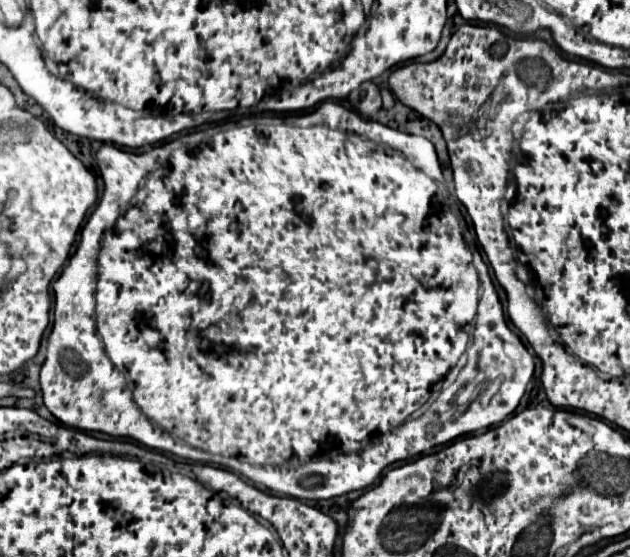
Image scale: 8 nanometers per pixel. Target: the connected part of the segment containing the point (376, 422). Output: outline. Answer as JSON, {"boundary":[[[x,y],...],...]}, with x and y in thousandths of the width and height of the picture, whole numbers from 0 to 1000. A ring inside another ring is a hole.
{"boundary":[[[530,180],[511,183],[490,203],[441,203],[441,215],[435,215],[441,223],[422,219],[406,226],[375,226],[368,233],[348,237],[365,217],[311,232],[222,276],[200,273],[181,259],[165,259],[152,273],[152,298],[165,334],[187,334],[187,341],[162,345],[146,388],[129,413],[121,456],[102,478],[92,506],[83,510],[86,585],[76,607],[73,646],[63,664],[70,729],[83,740],[83,747],[111,768],[165,776],[181,786],[210,786],[232,804],[270,811],[298,829],[321,829],[363,842],[410,876],[473,898],[514,898],[562,880],[578,880],[603,855],[613,837],[667,819],[689,801],[708,797],[743,776],[771,772],[806,750],[819,736],[844,680],[848,646],[825,607],[806,589],[797,546],[759,449],[752,449],[756,481],[749,478],[749,452],[740,442],[730,402],[711,370],[705,316],[690,320],[690,312],[702,312],[705,300],[695,273],[689,269],[689,259],[676,248],[606,226]],[[210,305],[241,309],[232,312],[229,327],[210,323]],[[492,406],[511,406],[511,420],[492,420]],[[232,485],[257,485],[257,492],[232,492]],[[759,496],[765,506],[762,546]],[[752,564],[752,607],[741,619]],[[781,689],[790,689],[790,700],[768,729],[762,722],[762,707]]]}

